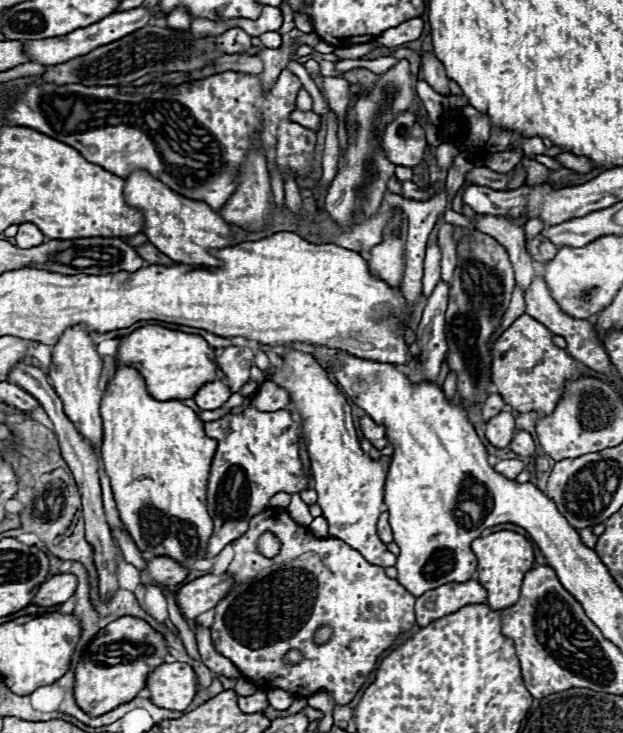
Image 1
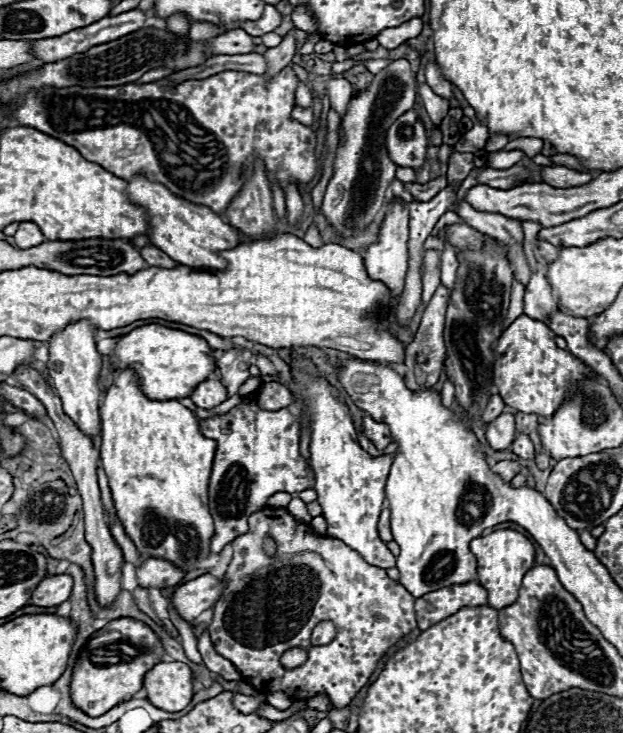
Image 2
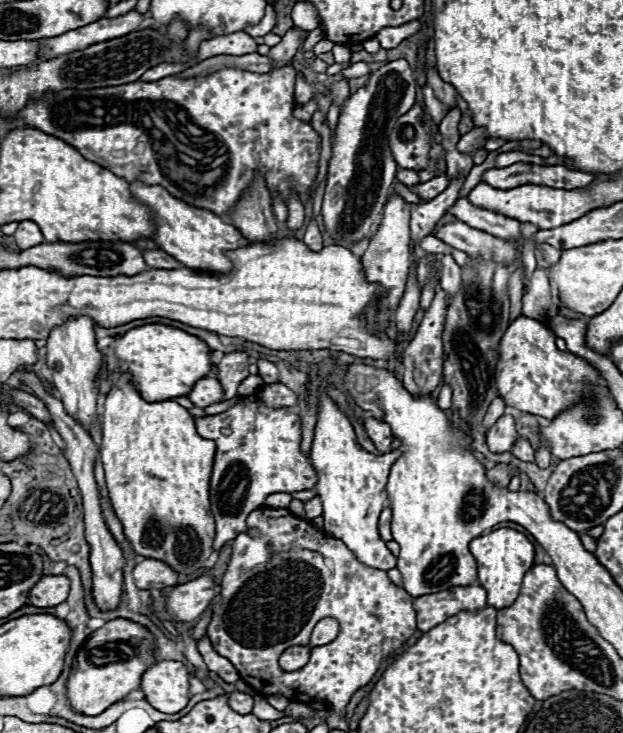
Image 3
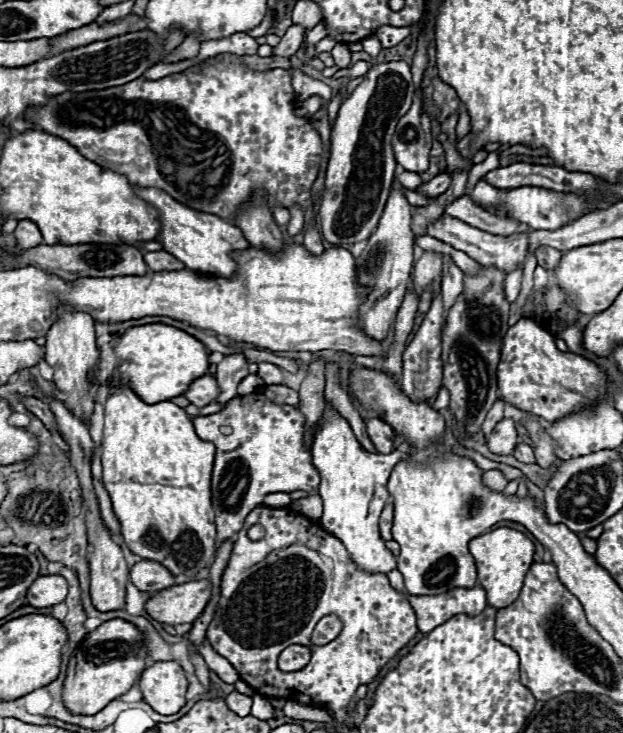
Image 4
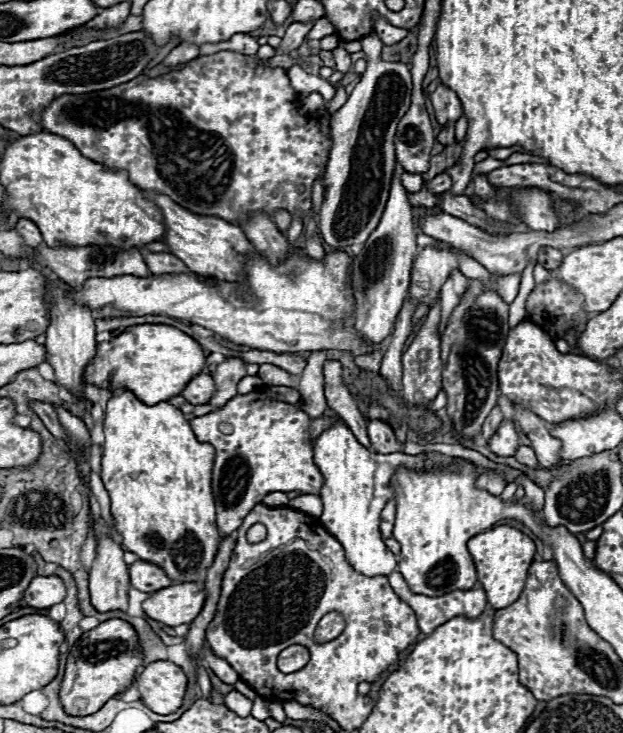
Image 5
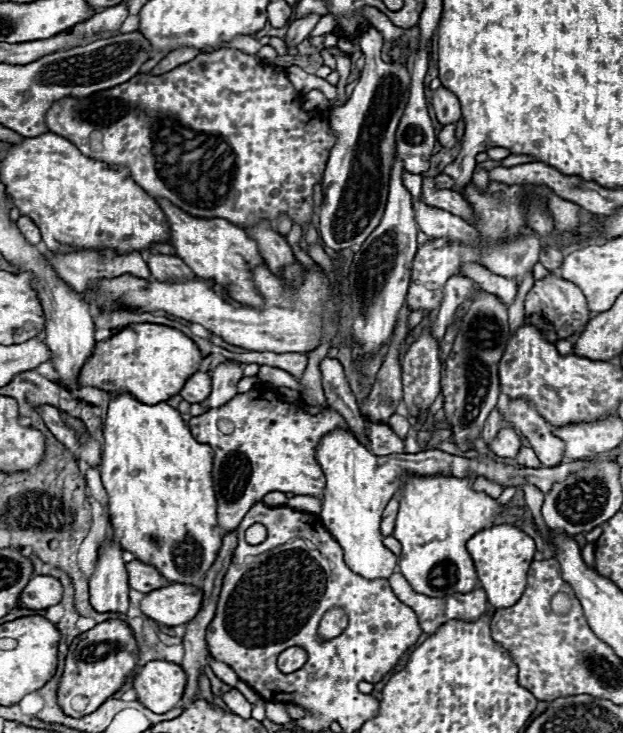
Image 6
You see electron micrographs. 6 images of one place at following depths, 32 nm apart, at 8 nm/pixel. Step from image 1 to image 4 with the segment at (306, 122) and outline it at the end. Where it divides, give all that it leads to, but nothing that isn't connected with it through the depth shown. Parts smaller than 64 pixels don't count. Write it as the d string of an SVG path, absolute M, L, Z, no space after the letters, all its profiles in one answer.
M310 96L306 102L302 102L302 104L296 108L296 114L298 114L300 118L310 118L318 108L320 108L320 98L318 98L318 96Z

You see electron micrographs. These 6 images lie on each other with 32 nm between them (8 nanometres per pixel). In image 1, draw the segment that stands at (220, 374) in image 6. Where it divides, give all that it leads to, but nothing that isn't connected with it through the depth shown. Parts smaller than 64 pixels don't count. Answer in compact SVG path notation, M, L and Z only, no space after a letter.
M228 346L218 358L218 366L226 374L224 382L230 386L232 392L240 392L240 388L248 382L252 358L254 352L248 346Z

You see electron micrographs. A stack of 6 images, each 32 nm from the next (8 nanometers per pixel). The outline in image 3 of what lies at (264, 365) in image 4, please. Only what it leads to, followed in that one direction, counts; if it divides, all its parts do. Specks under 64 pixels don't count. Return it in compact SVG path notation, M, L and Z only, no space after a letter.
M260 358L256 364L258 364L258 370L260 370L260 378L262 378L266 384L272 384L272 382L278 382L278 380L280 380L278 368L276 368L272 362Z

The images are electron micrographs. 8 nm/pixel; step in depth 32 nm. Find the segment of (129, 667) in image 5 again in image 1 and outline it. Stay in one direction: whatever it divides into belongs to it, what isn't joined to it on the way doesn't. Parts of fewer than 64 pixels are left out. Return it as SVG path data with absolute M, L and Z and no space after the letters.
M122 616L110 622L106 630L100 630L94 640L88 644L80 664L76 666L74 698L76 704L90 716L106 714L120 704L126 704L146 688L148 676L166 662L170 652L164 636L156 632L142 618Z

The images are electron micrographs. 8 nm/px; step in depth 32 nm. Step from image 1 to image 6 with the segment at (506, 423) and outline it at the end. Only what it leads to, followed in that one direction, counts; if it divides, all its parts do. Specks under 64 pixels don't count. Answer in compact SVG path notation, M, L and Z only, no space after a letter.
M512 426L500 428L500 432L496 434L496 438L490 444L490 450L496 456L500 456L500 458L514 458L518 454L518 450L520 450L520 438L512 430Z

